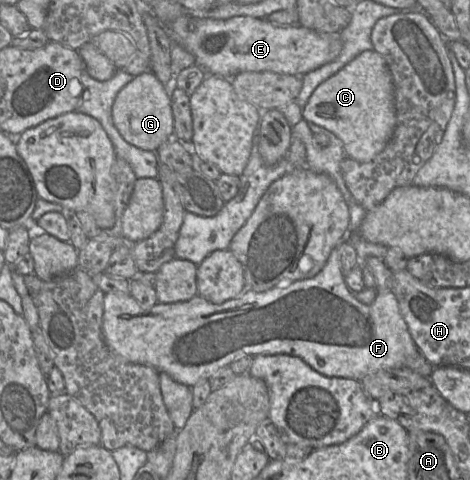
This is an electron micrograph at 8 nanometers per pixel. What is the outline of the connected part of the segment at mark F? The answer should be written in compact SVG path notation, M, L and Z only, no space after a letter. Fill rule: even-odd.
M337 246L332 250L323 269L313 278L286 283L264 292L243 290L242 294L238 297L221 304L211 303L203 297L196 295L188 301L171 304L157 303L149 309L144 309L131 296L131 294L106 293L104 296L102 323L104 340L112 352L126 361L151 366L159 372L167 373L176 382L189 386L190 388L201 380L209 380L220 369L228 367L234 360L242 356L255 357L279 354L295 356L301 358L305 363L323 376L355 379L358 381L361 381L366 375L382 369L408 368L407 362L415 360L415 357L419 354L419 349L415 345L408 330L408 326L400 312L396 296L392 291L377 292L377 297L372 304L363 304L355 298L353 292L348 288L344 276L345 275L341 270L340 254Z

